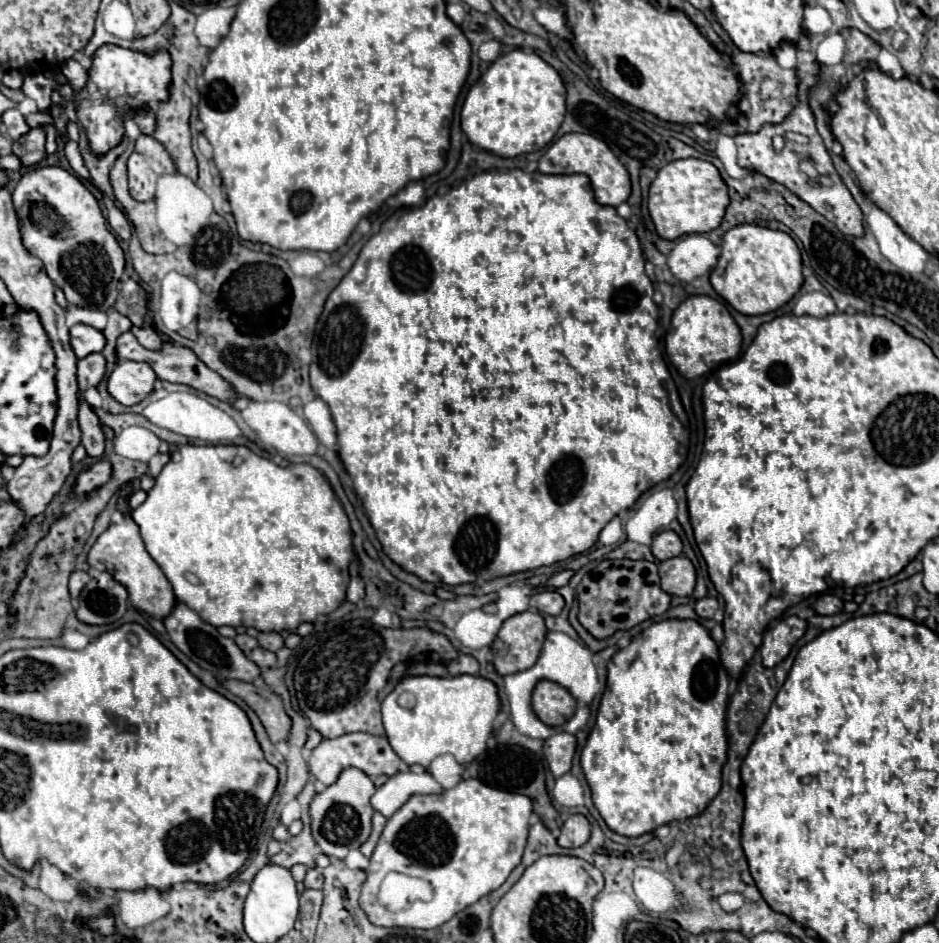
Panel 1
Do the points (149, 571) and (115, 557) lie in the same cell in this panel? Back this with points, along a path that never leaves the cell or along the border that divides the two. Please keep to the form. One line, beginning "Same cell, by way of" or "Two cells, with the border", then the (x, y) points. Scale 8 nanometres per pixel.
Same cell, by way of (133, 555)

